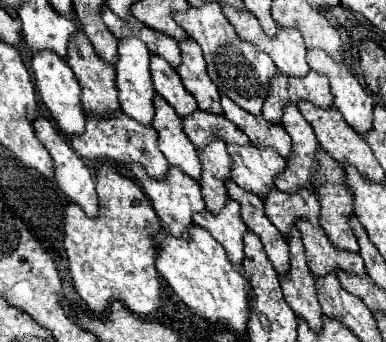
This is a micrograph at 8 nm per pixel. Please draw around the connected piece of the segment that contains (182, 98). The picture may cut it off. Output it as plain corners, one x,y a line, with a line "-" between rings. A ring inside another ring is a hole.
152,55
150,59
150,73
152,73
152,83
158,95
162,95
174,111
184,119
196,111
196,101
192,95
186,91
186,87
180,81
180,75
170,67
168,61
160,59
158,55

